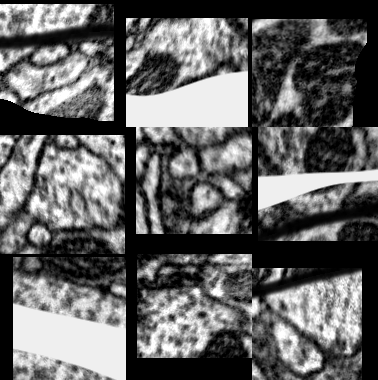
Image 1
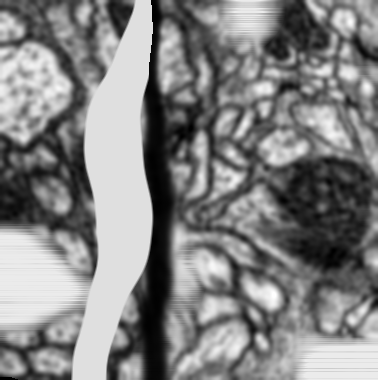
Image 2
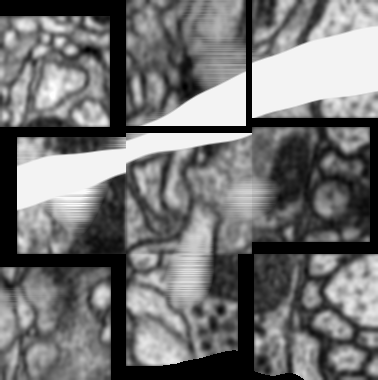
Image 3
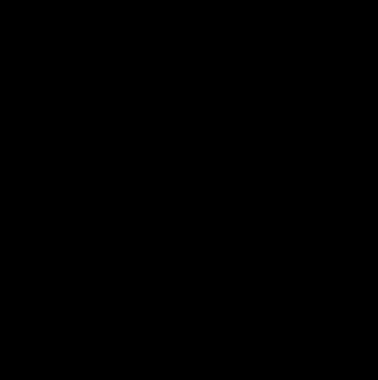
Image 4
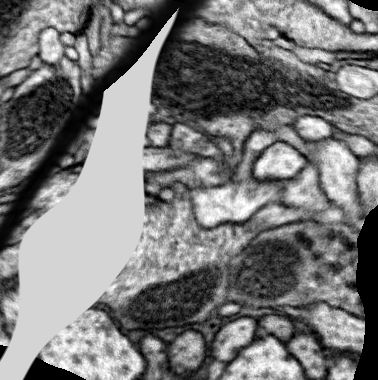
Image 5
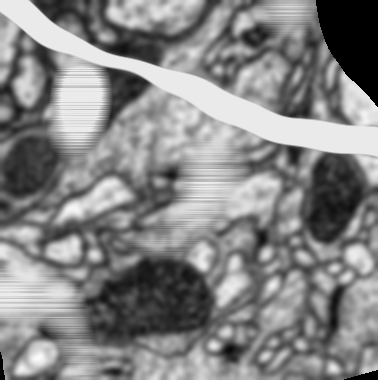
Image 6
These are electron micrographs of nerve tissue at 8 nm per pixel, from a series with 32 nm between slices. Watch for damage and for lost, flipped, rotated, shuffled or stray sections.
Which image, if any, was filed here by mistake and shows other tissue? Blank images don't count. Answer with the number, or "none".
1

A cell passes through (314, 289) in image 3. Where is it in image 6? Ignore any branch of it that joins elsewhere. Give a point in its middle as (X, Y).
(0, 112)

